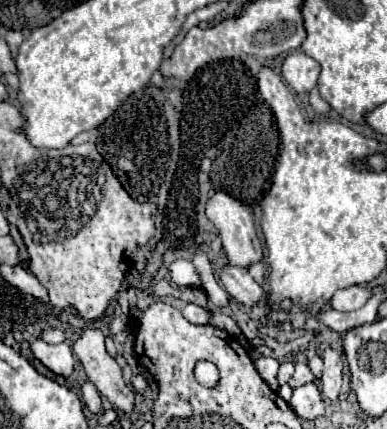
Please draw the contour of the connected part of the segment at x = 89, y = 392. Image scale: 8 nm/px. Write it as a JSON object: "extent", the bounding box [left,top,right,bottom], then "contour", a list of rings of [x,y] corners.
{"extent":[82,383,102,413],"contour":[[[84,383],[84,385],[82,385],[82,397],[84,397],[86,407],[88,407],[92,413],[102,413],[100,393],[98,393],[98,389],[96,389],[92,383]]]}

